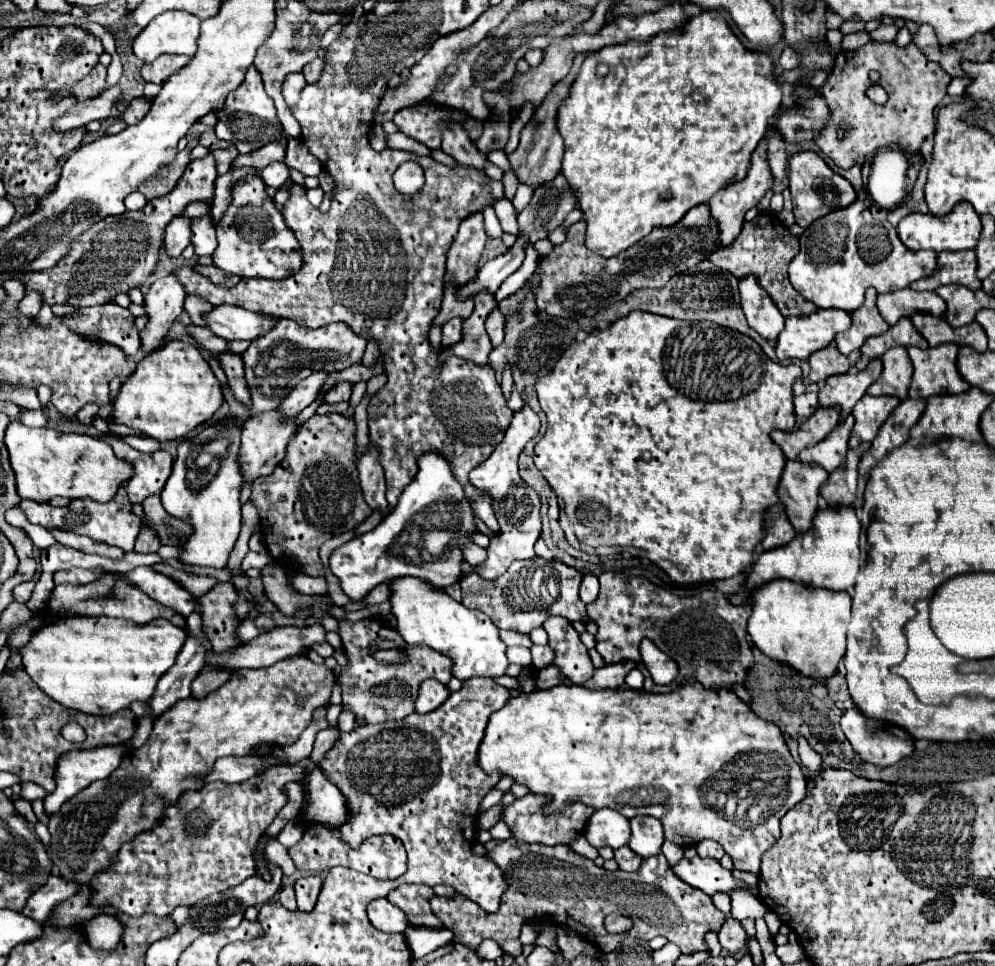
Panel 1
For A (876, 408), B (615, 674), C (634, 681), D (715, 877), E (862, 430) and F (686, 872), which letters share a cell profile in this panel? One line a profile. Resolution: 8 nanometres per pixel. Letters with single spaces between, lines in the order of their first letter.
A E
B
C
D F

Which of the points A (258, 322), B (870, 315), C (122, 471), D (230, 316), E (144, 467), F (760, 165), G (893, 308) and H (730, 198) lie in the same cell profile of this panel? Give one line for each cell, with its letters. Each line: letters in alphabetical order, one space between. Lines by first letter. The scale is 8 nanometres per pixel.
A D
B
C
E
F H
G

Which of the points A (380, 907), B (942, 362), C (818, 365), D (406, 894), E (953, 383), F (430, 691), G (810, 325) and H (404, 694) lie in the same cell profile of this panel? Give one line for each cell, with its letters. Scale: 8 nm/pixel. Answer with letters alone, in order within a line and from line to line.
A
B E
C
D
F
G
H

